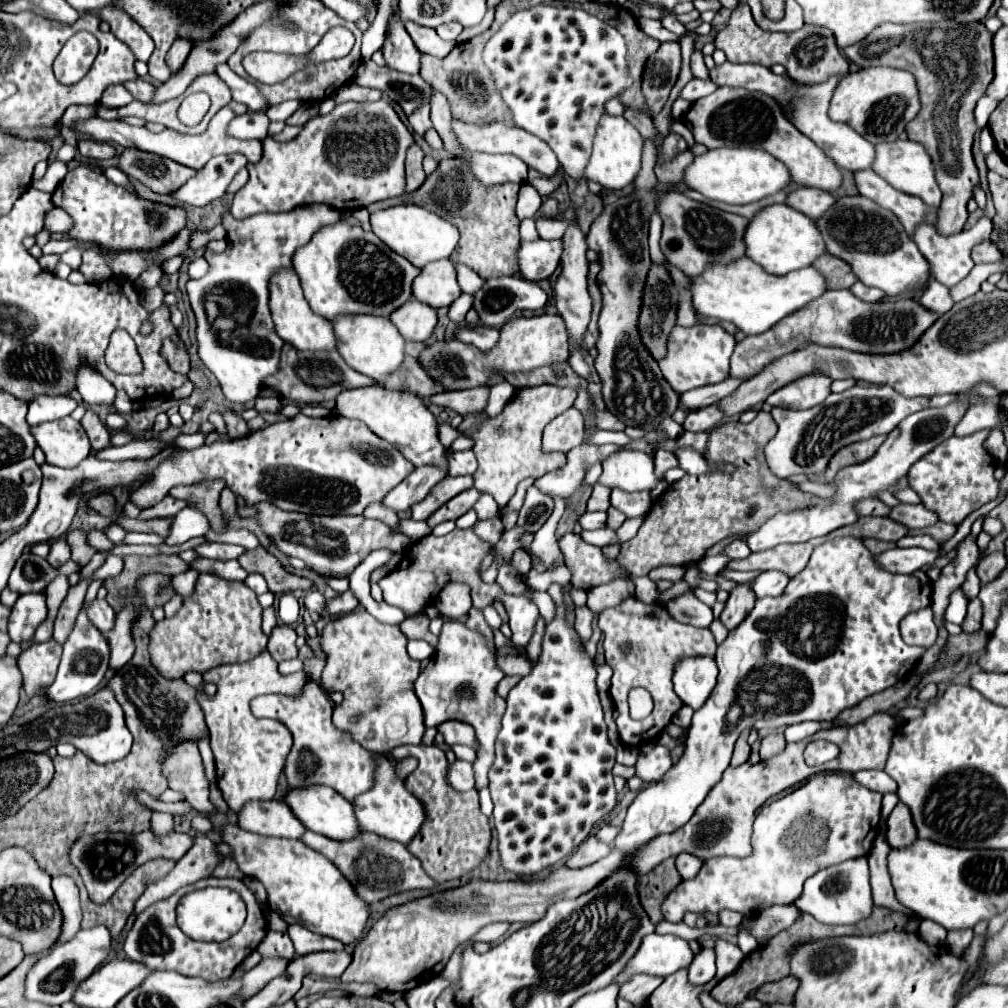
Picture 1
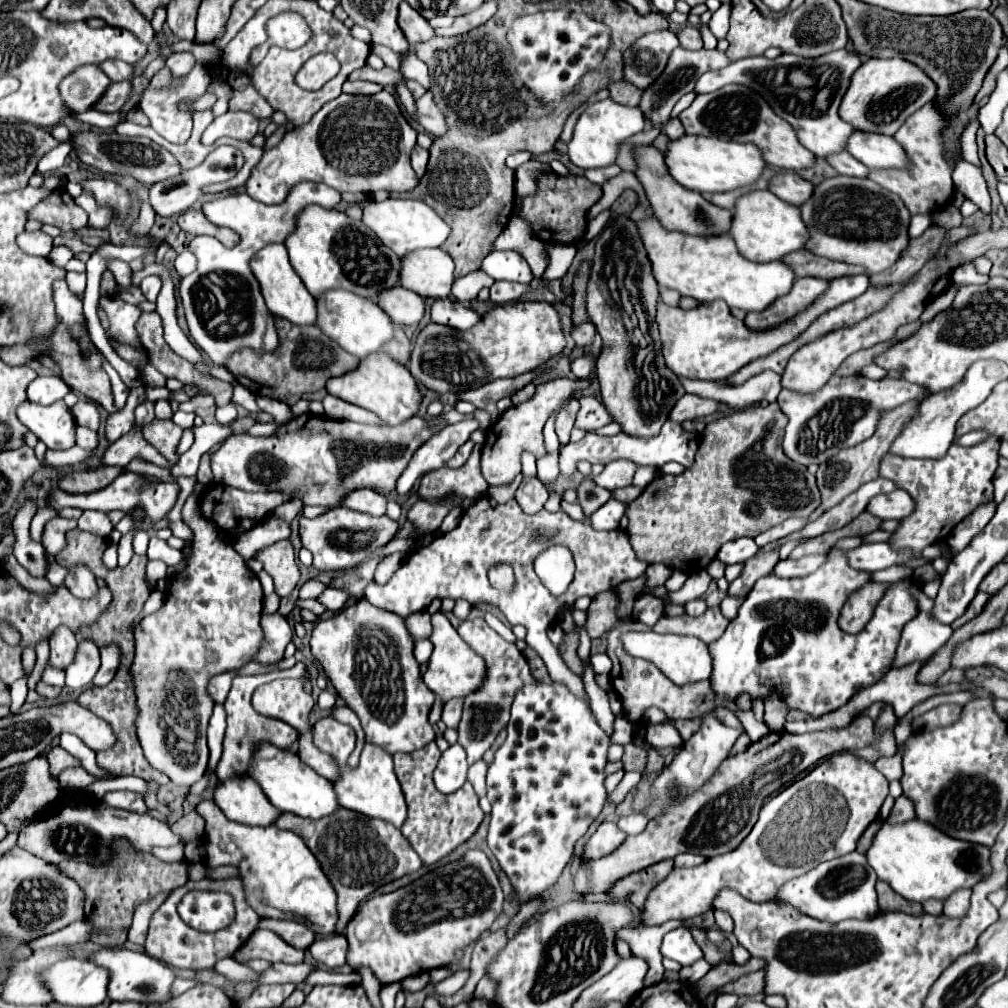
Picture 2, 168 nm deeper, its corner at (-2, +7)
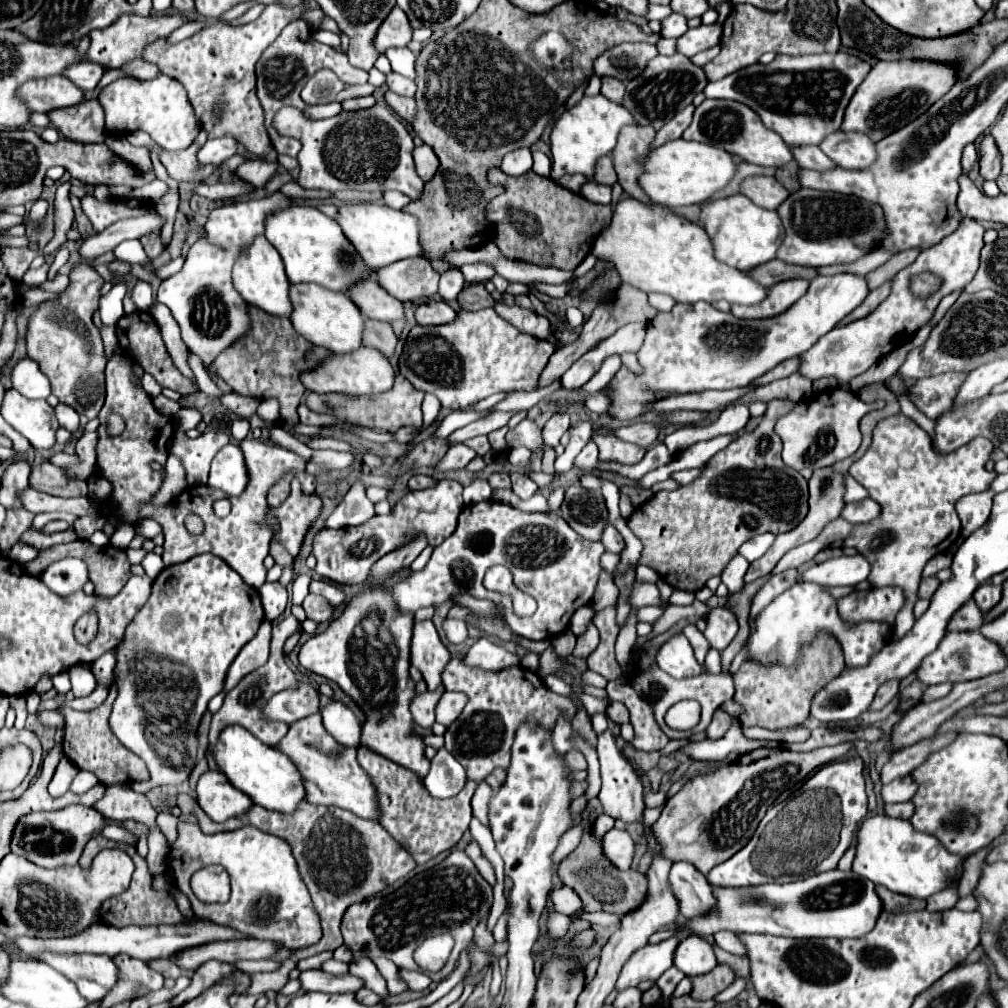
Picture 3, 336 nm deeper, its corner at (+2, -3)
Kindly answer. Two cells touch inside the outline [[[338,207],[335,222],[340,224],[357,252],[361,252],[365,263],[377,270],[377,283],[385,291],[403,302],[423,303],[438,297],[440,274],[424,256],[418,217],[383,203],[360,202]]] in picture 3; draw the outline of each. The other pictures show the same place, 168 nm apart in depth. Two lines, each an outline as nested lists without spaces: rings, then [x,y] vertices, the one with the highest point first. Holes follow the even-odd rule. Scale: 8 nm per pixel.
[[[360,202],[356,204],[340,204],[338,207],[339,214],[335,222],[340,224],[344,235],[350,239],[354,248],[357,248],[357,252],[361,252],[362,259],[369,264],[370,268],[381,269],[402,259],[424,255],[421,241],[421,224],[418,217],[402,210],[387,207],[383,203]]]
[[[424,255],[376,270],[377,283],[399,301],[423,303],[438,297],[440,274]]]

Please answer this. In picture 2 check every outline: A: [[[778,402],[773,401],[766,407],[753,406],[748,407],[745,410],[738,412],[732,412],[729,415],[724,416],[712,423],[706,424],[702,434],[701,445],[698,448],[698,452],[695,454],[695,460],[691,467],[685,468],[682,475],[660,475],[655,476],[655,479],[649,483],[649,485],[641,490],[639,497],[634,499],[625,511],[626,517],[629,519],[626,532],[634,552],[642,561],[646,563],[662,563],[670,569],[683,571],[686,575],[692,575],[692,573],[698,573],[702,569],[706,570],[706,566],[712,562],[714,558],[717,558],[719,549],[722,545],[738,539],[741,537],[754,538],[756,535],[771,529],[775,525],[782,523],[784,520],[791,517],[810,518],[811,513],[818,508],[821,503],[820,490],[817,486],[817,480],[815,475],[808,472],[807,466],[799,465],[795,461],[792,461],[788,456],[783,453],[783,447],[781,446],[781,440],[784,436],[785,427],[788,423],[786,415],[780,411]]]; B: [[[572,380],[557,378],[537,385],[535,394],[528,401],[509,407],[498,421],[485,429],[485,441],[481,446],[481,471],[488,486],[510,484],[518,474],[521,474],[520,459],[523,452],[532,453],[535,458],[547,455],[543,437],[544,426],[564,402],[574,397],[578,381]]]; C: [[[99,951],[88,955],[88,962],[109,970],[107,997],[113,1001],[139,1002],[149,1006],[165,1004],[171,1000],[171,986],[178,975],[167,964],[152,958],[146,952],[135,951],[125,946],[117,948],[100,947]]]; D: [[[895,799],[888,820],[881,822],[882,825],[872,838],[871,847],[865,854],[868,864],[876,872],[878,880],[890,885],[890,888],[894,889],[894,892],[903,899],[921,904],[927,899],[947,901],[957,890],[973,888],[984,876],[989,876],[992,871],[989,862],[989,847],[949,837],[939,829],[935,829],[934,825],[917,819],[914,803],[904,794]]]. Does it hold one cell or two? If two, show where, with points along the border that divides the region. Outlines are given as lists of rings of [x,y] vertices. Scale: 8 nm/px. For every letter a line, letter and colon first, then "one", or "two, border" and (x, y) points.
A: one
B: one
C: one
D: two, border (915, 818), (901, 823), (891, 823), (888, 819)

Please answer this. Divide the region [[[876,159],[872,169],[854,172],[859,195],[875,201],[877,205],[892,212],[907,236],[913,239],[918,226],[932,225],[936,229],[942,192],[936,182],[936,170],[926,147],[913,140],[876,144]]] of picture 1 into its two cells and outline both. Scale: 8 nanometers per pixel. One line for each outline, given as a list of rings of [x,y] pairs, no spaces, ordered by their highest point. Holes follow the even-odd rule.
[[[895,140],[895,142],[876,144],[876,159],[872,163],[872,171],[882,176],[890,186],[911,196],[917,196],[925,204],[937,206],[941,204],[942,192],[936,182],[936,170],[926,147],[913,140]]]
[[[872,169],[856,171],[853,176],[859,195],[875,201],[896,215],[910,239],[913,239],[918,226],[923,224],[932,225],[936,229],[939,207],[930,206],[917,196],[896,190]]]

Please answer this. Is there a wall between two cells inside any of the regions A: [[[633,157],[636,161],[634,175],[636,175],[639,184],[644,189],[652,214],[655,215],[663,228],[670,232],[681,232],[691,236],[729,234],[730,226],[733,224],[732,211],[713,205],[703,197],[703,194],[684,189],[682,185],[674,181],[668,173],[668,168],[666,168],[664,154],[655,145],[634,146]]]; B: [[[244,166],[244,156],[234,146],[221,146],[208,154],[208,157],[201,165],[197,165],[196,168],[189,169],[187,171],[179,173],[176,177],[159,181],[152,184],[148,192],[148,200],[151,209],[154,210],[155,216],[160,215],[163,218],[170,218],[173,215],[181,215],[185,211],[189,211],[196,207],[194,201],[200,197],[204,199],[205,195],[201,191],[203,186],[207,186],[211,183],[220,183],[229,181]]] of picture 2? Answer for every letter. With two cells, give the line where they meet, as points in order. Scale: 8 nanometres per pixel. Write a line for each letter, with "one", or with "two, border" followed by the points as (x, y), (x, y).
A: one
B: one

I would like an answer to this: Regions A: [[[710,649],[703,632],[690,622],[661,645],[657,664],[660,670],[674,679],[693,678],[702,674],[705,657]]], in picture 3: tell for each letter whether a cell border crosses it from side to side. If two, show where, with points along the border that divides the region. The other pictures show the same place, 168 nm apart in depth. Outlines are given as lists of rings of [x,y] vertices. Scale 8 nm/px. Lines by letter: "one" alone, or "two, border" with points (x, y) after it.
A: two, border (681, 631), (690, 643), (693, 655), (702, 665)

